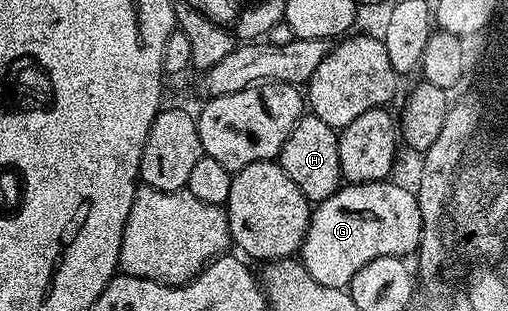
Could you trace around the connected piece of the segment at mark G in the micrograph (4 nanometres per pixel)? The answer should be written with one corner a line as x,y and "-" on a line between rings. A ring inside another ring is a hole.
393,181
345,184
312,207
299,261
319,284
344,290
363,264
371,264
376,258
404,259
405,254
416,251
421,243
417,195
410,187
408,190

